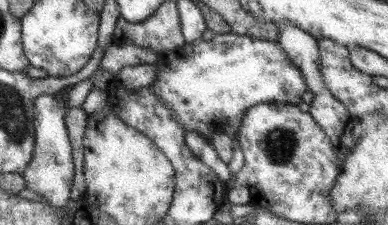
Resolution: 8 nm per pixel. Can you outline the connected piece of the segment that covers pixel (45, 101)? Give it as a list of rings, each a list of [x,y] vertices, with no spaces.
[[[62,90],[53,94],[41,94],[35,99],[33,159],[27,166],[26,172],[21,175],[25,178],[27,188],[41,193],[41,200],[49,202],[50,206],[54,208],[66,208],[68,203],[71,202],[70,193],[74,163],[65,124],[67,109],[67,101]]]

